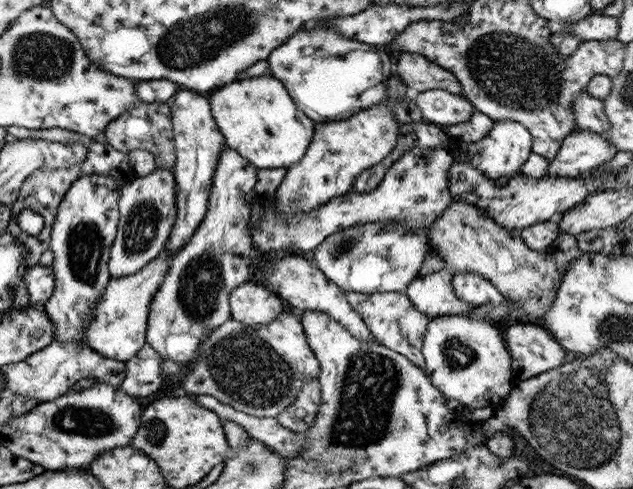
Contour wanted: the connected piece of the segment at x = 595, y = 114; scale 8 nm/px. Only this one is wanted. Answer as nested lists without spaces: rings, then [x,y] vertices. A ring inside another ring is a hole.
[[[585,90],[573,99],[571,109],[575,115],[576,127],[578,127],[576,129],[590,130],[602,135],[610,127],[603,110],[603,101],[590,97]]]

